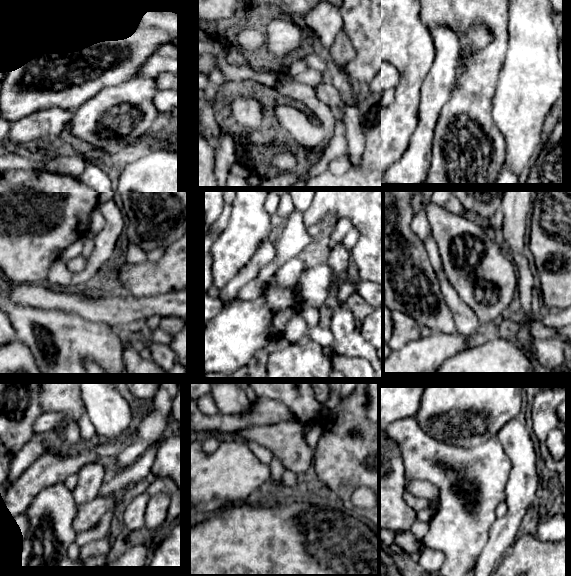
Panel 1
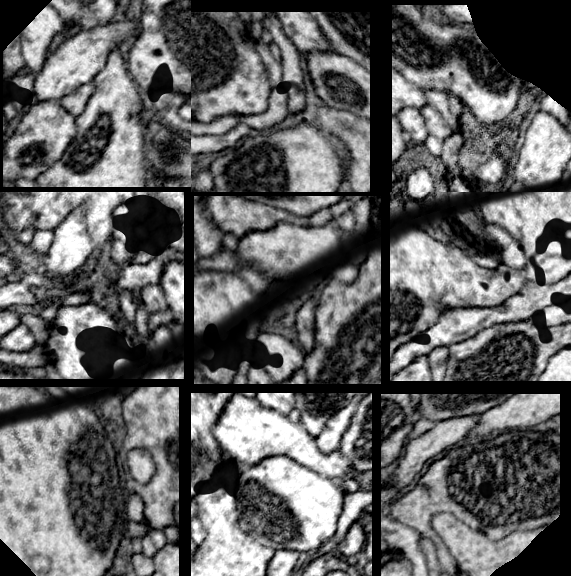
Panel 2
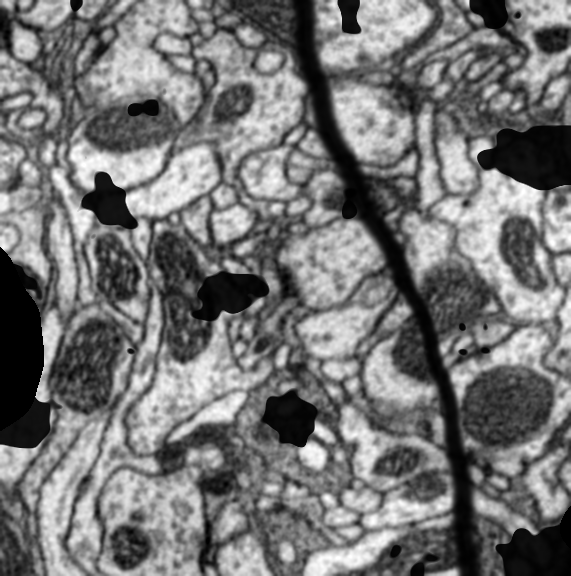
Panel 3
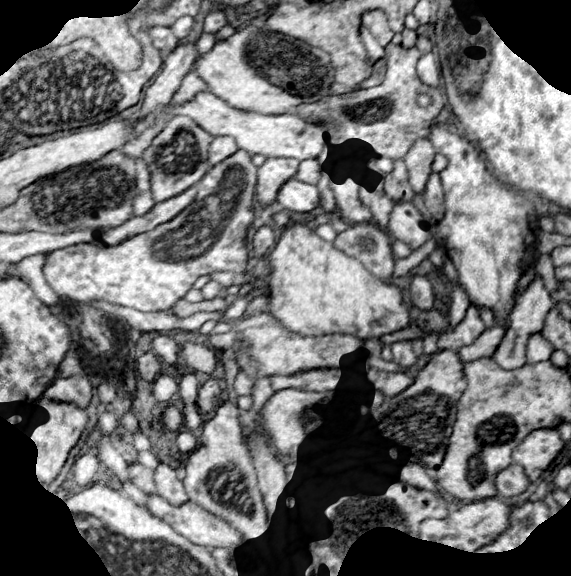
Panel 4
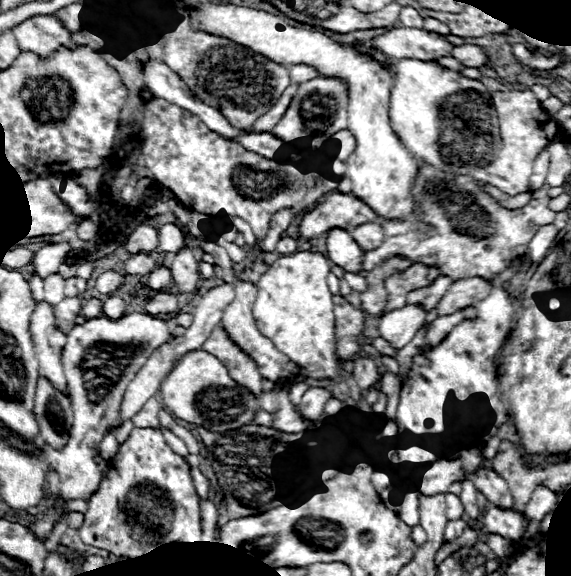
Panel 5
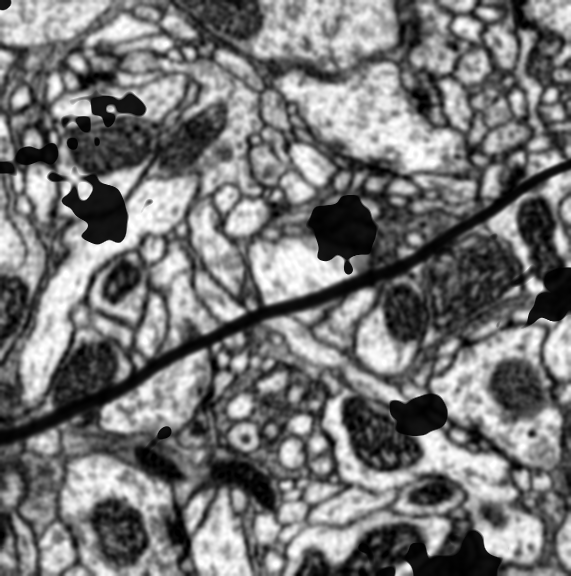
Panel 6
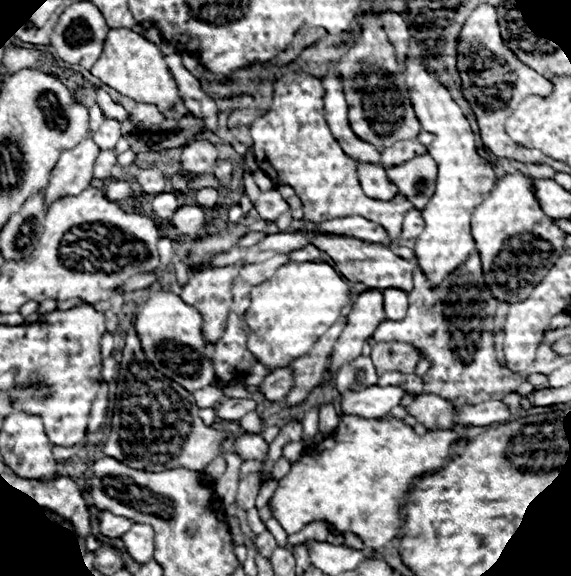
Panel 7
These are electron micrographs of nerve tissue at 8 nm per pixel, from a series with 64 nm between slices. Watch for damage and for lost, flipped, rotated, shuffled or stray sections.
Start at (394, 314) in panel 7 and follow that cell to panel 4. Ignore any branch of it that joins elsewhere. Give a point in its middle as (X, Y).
(308, 174)

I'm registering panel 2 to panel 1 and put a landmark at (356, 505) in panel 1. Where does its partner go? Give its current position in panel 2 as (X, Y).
(130, 465)

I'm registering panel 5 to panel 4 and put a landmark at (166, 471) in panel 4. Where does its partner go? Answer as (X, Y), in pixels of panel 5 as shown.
(74, 308)

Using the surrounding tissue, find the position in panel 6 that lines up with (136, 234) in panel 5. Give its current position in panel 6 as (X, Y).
(238, 442)

